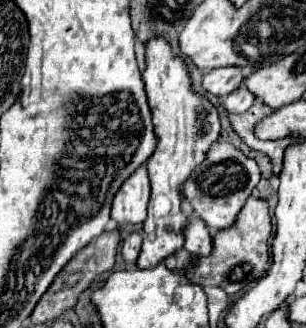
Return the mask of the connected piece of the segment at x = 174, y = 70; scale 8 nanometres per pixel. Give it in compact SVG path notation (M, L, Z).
M152 36L144 44L144 84L152 108L152 120L158 134L158 148L148 160L148 174L152 182L152 196L148 204L148 218L144 220L144 242L138 268L154 268L166 256L184 246L184 228L188 216L182 212L182 186L190 174L204 162L212 144L220 138L220 116L214 104L194 92L192 78L182 56L176 56L164 36Z

